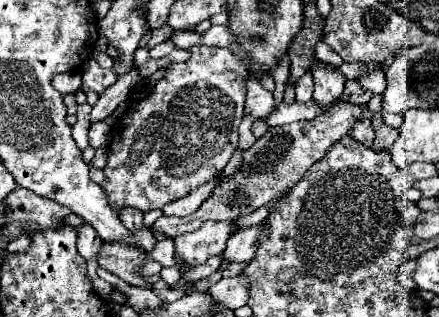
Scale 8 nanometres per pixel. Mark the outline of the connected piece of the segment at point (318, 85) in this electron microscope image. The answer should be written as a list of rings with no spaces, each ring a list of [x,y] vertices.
[[[314,66],[312,68],[314,76],[314,100],[320,108],[330,110],[338,98],[342,96],[344,90],[344,76],[328,66]]]

